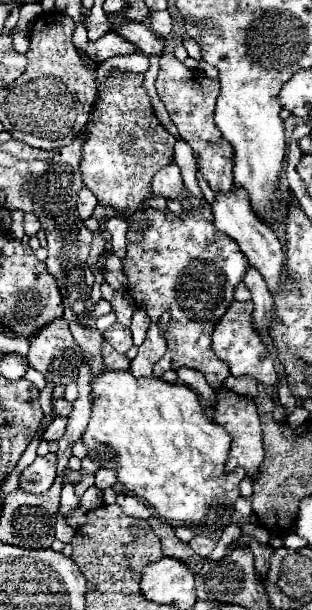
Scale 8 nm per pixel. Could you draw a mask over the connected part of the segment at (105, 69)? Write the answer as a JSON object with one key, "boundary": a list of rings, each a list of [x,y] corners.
{"boundary":[[[135,52],[131,55],[114,56],[98,66],[98,80],[104,80],[104,76],[108,76],[108,72],[114,70],[114,68],[120,72],[137,73],[146,72],[148,66],[150,66],[148,58],[141,52]]]}

